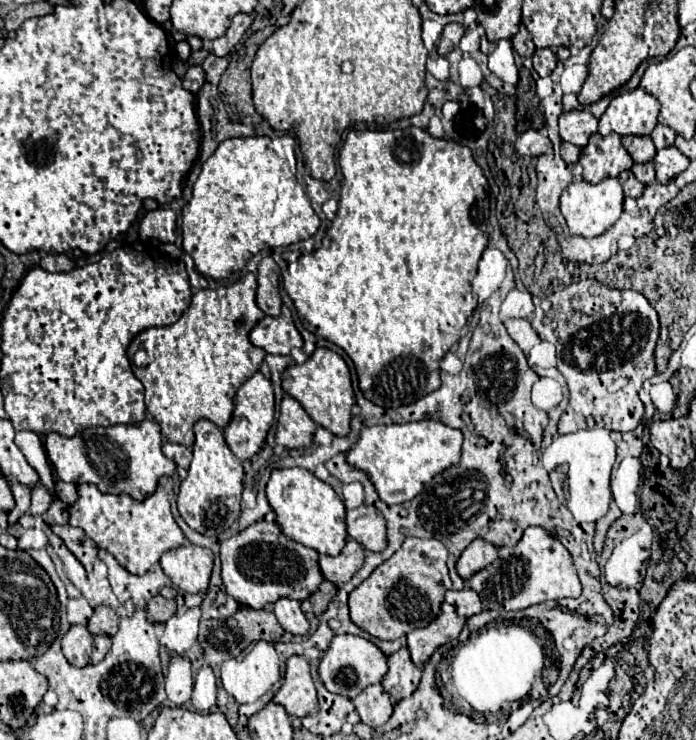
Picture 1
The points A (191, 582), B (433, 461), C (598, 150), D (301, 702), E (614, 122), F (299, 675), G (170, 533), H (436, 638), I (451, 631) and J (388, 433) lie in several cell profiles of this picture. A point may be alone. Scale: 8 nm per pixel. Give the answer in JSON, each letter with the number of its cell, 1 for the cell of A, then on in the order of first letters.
{"A":1,"B":2,"C":3,"D":4,"E":5,"F":4,"G":6,"H":7,"I":7,"J":2}

